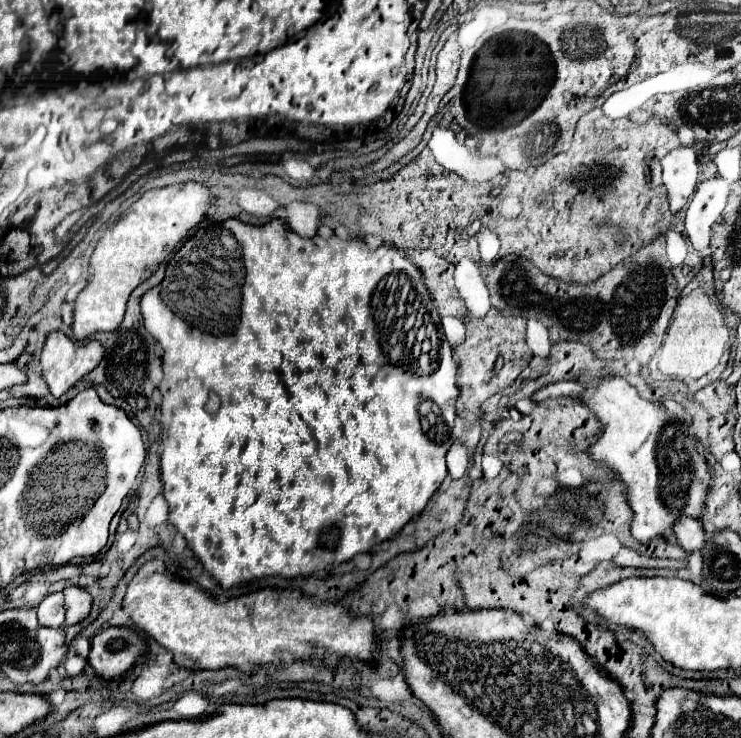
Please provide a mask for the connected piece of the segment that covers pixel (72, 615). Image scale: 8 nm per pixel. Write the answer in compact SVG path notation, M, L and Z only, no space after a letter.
M65 587L63 595L65 595L65 611L67 611L65 623L75 625L81 619L85 619L91 609L91 595L81 587Z

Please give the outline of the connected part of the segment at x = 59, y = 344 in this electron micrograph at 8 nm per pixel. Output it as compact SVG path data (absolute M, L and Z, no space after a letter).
M61 331L49 333L43 343L43 351L41 351L41 369L43 369L43 379L51 395L61 397L83 375L87 375L89 371L93 371L93 367L97 367L97 363L101 361L101 355L103 355L103 347L97 341L71 341Z

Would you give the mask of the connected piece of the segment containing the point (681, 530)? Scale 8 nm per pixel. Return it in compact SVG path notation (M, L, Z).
M681 517L681 521L675 523L673 535L675 535L677 543L679 543L687 553L701 551L701 547L705 547L705 543L707 543L705 529L703 529L701 521L689 519L689 517Z

